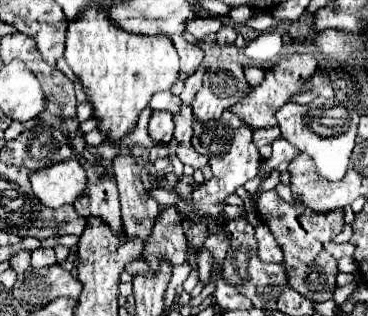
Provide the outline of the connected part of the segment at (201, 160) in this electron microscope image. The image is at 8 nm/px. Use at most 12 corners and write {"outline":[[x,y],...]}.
{"outline":[[178,147],[178,159],[192,169],[204,169],[208,159],[194,147]]}

